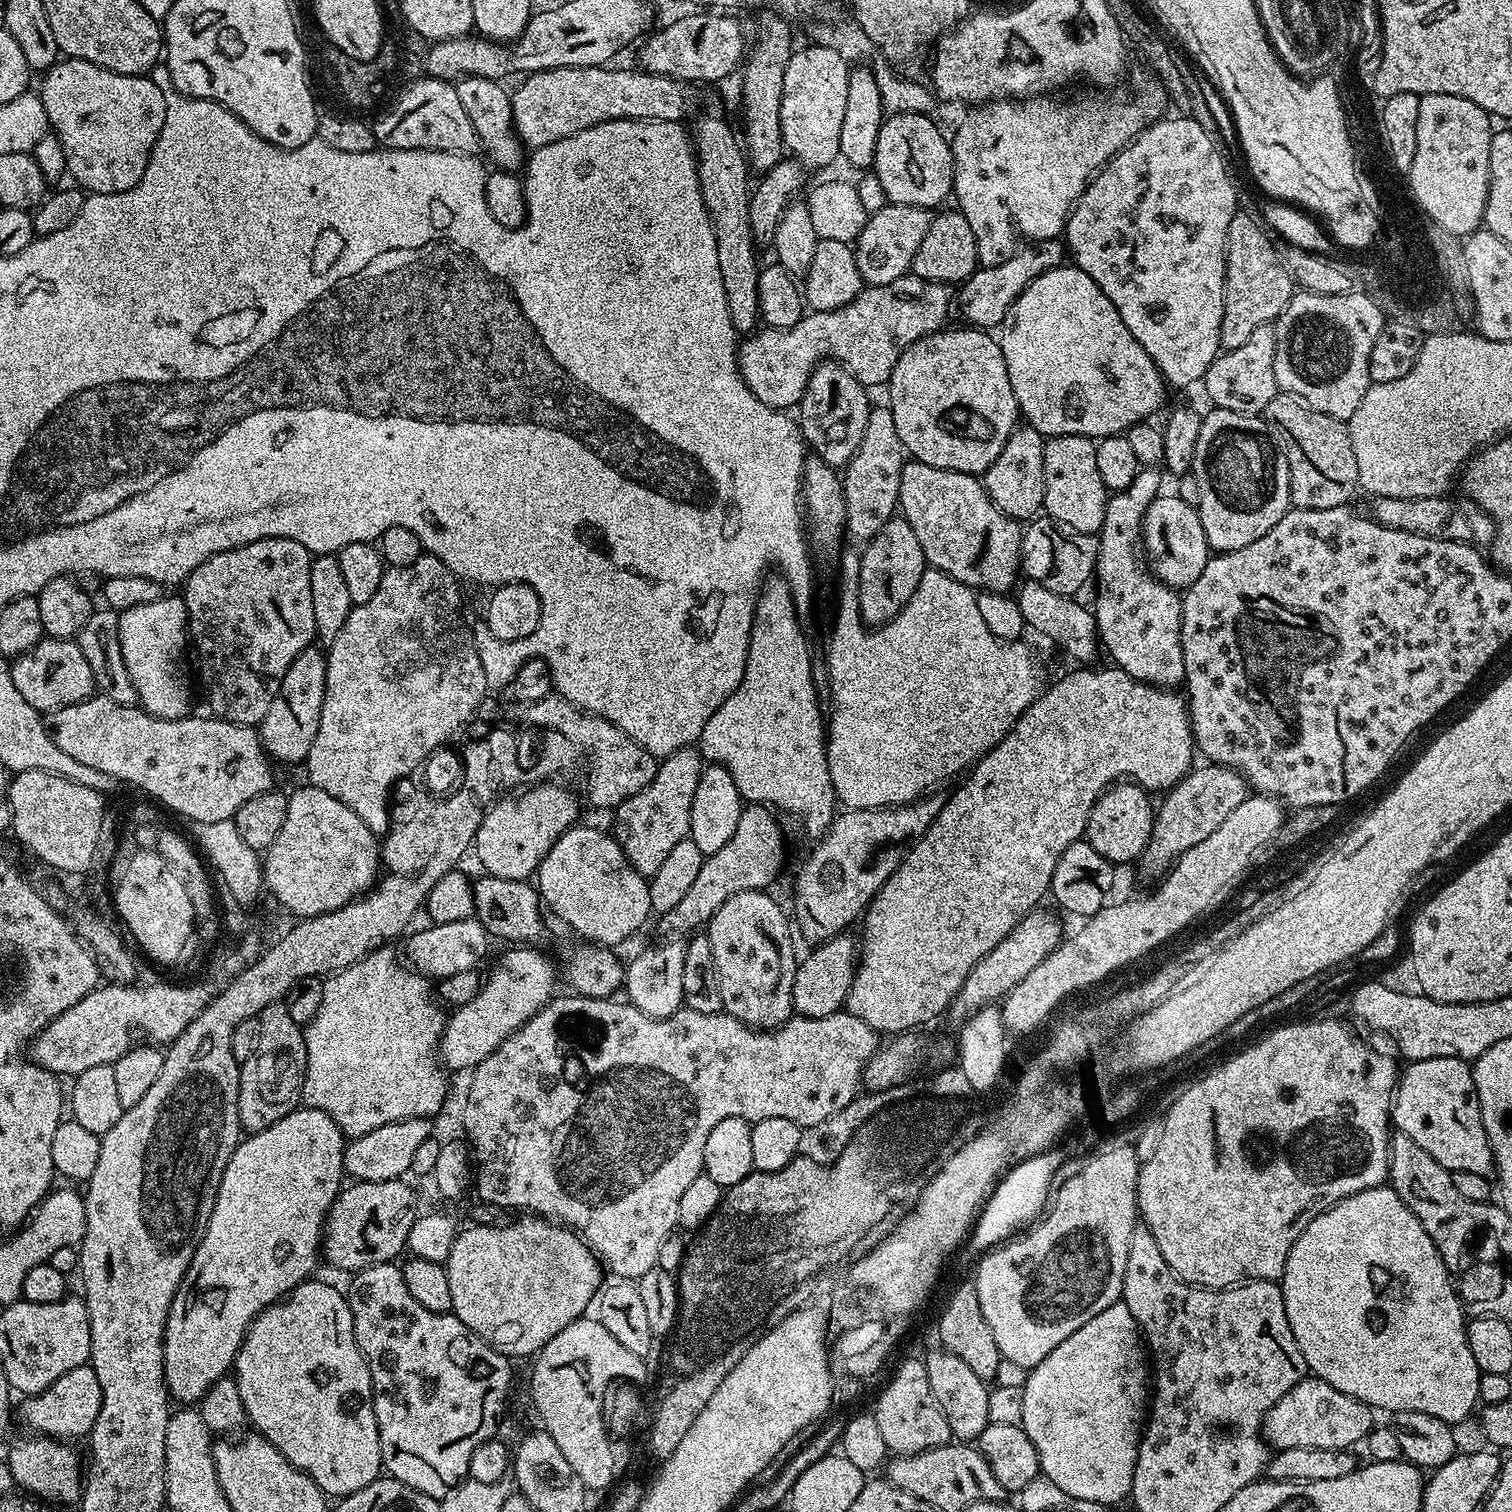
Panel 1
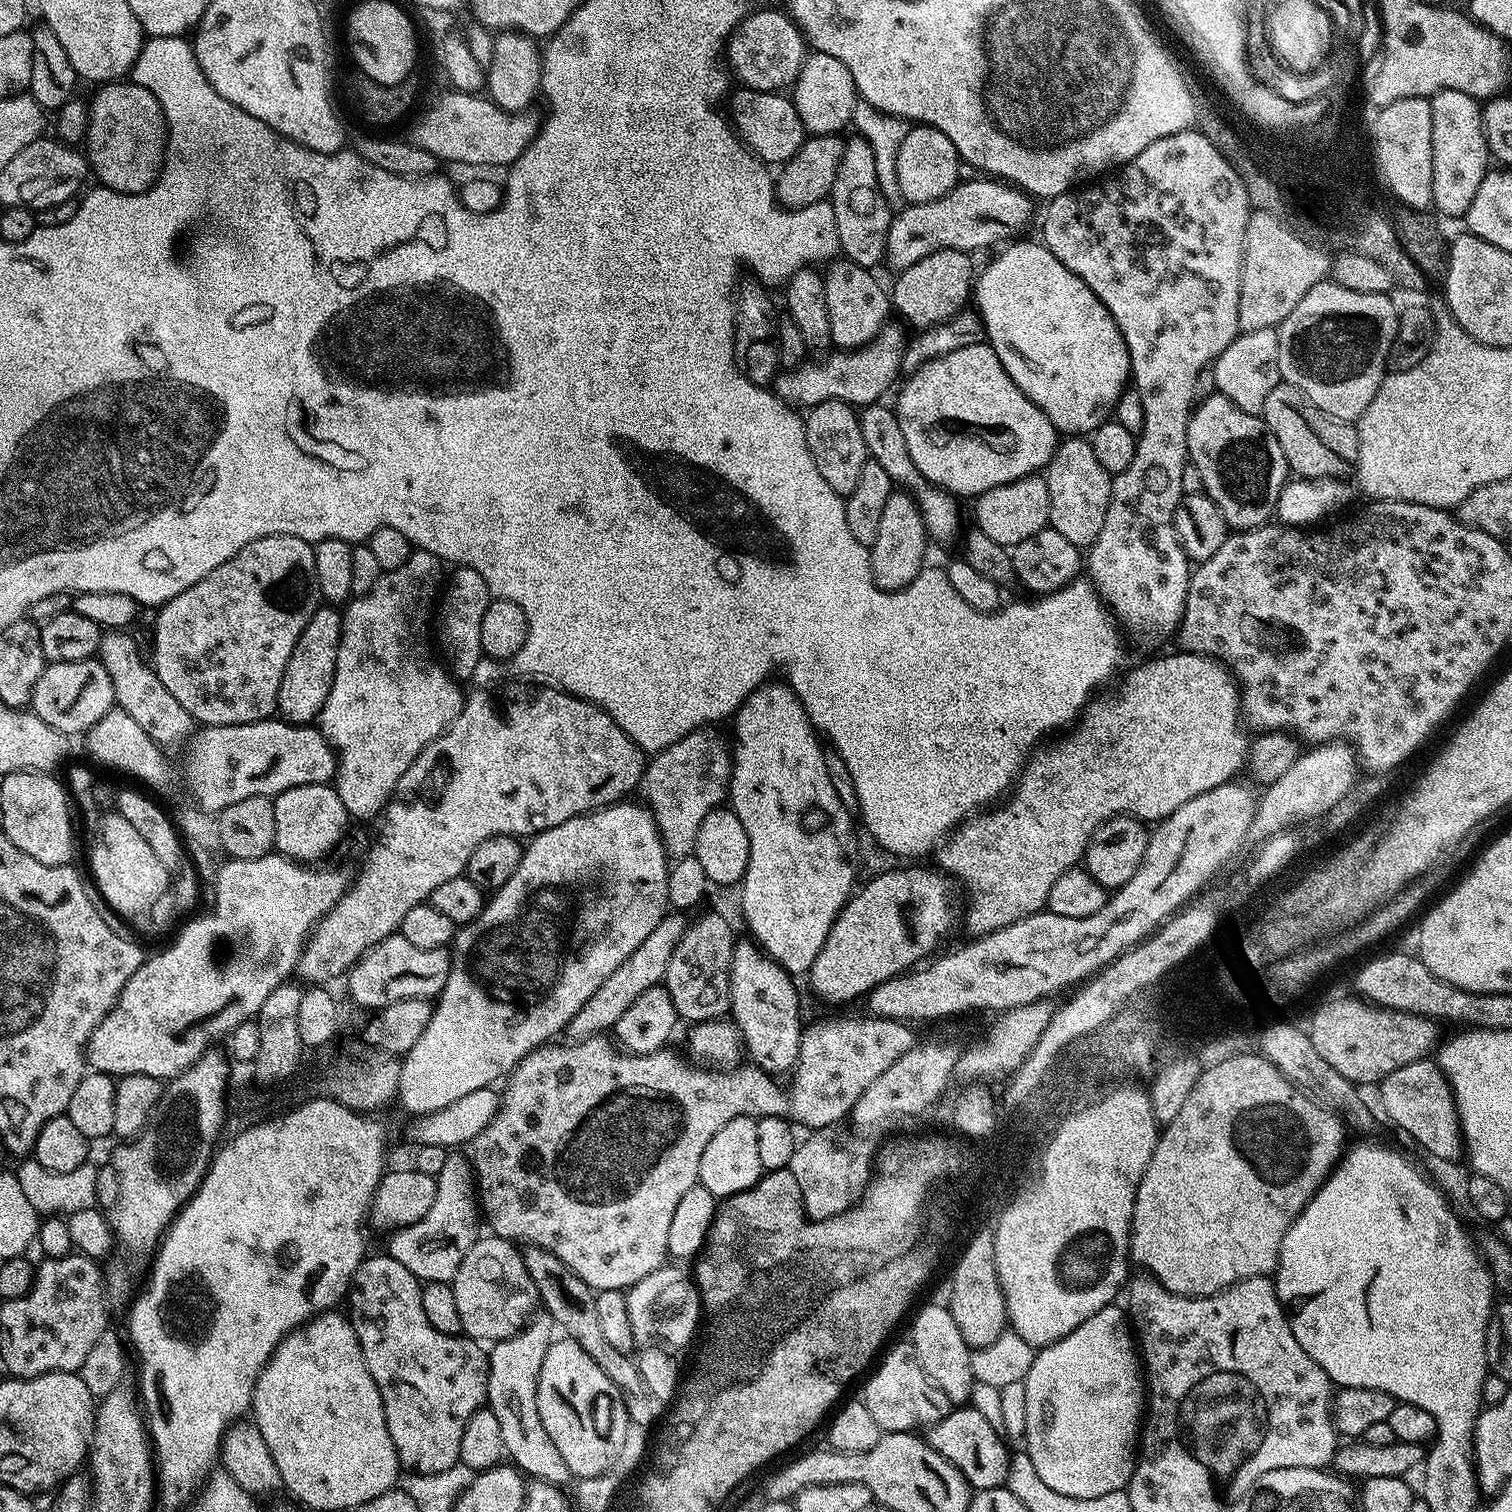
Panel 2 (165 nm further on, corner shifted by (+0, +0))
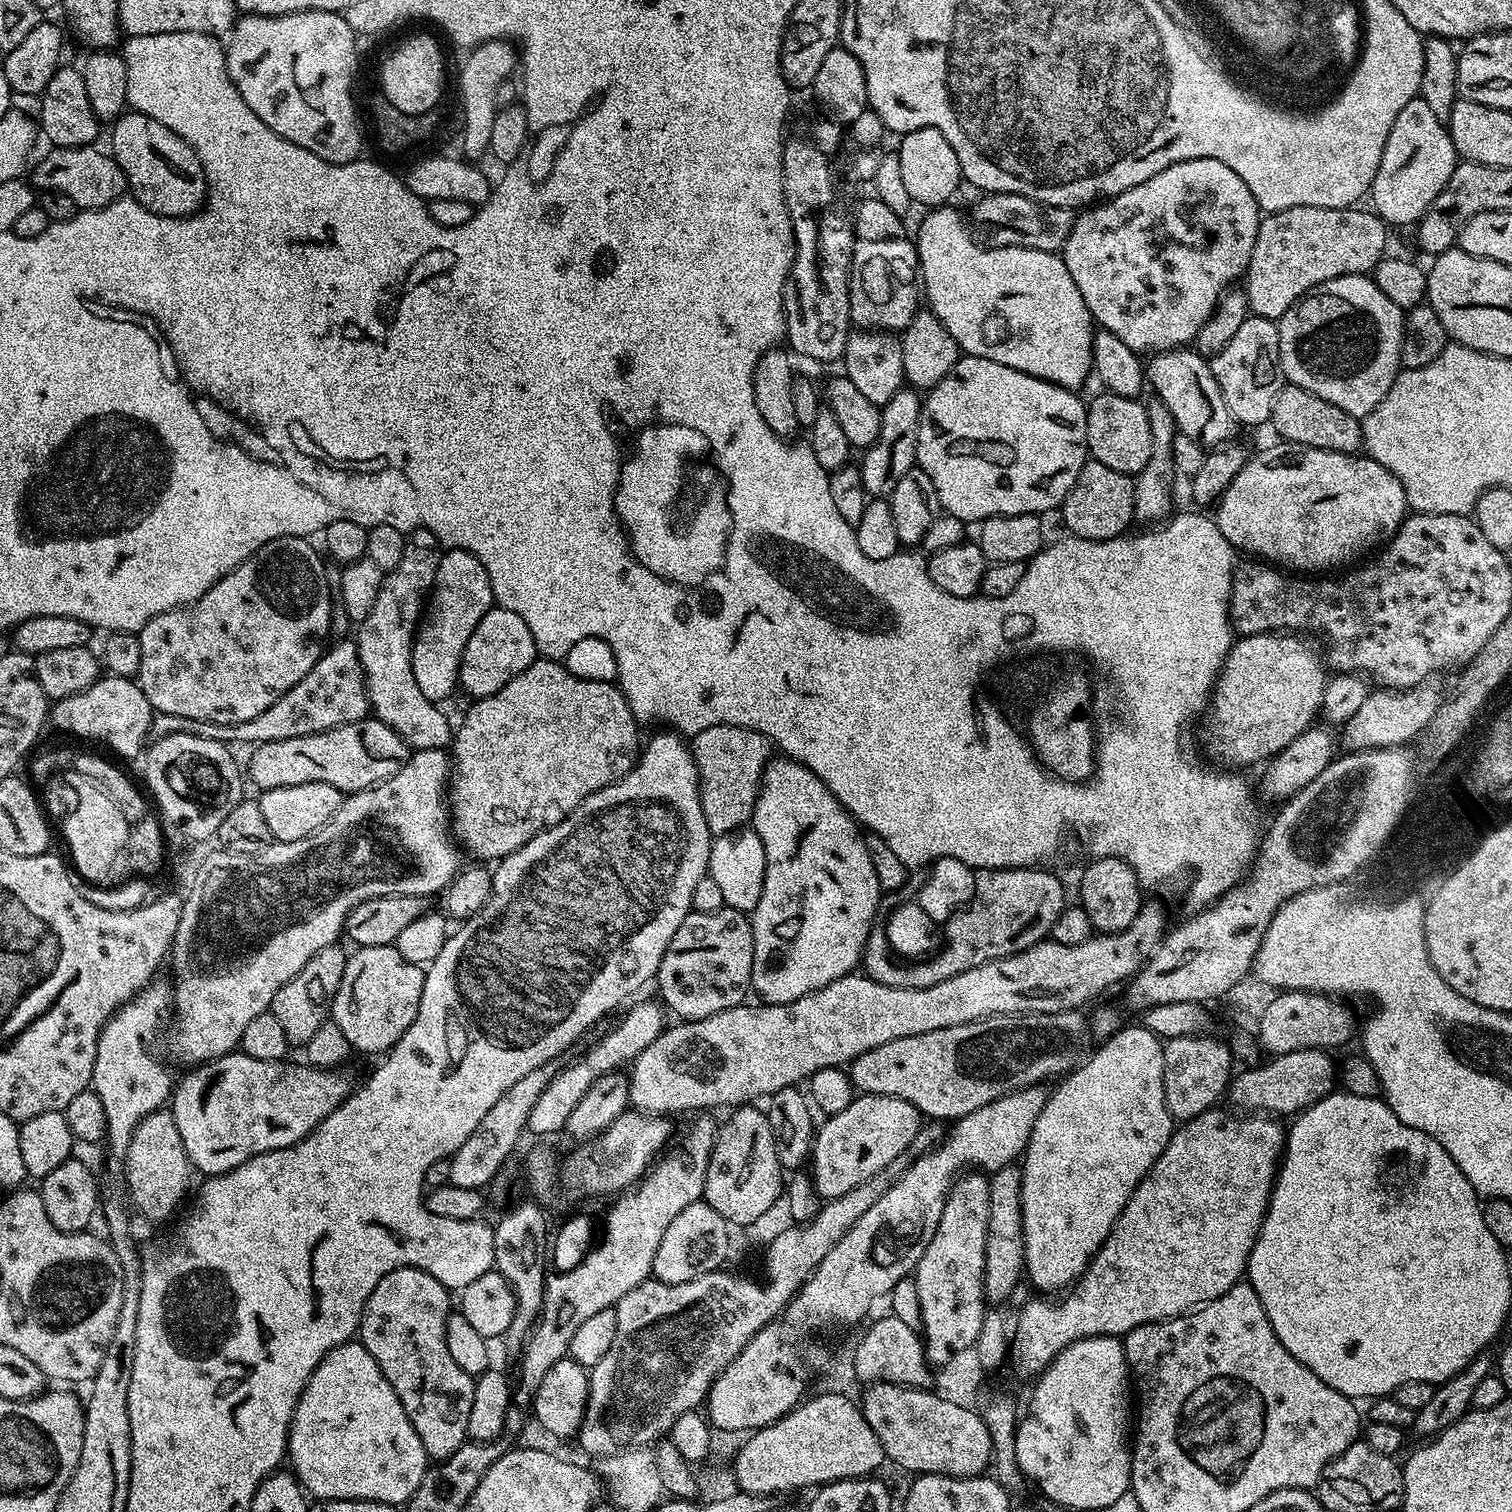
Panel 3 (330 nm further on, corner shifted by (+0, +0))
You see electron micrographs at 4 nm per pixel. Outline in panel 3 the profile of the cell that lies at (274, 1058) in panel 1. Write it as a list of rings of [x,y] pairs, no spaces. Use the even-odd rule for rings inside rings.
[[[340,946],[318,950],[318,954],[314,954],[314,958],[310,958],[310,962],[306,962],[306,966],[302,966],[302,970],[294,974],[294,978],[290,978],[290,982],[286,982],[286,986],[282,986],[278,994],[274,994],[270,1010],[274,1018],[278,1018],[289,1045],[302,1046],[310,1042],[318,1026],[322,1026],[329,1019],[347,961],[348,956]]]

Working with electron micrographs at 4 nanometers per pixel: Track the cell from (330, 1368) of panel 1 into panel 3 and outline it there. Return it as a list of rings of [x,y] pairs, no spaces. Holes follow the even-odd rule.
[[[359,1342],[331,1348],[305,1381],[288,1423],[286,1460],[301,1488],[316,1500],[376,1500],[397,1506],[407,1505],[430,1467],[394,1386]]]

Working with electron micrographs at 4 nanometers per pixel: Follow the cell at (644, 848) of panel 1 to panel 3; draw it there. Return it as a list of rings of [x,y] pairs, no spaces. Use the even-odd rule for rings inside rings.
[[[733,724],[710,726],[691,737],[690,753],[698,777],[700,806],[713,837],[725,836],[727,832],[737,831],[751,821],[756,796],[760,792],[760,780],[764,776],[764,765],[770,759],[768,747],[770,747],[770,741],[762,733]]]

